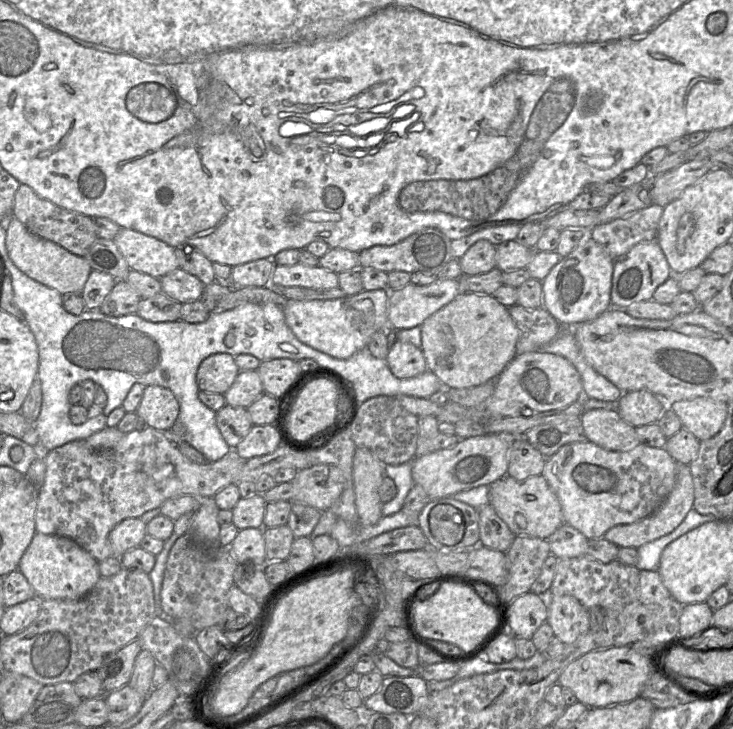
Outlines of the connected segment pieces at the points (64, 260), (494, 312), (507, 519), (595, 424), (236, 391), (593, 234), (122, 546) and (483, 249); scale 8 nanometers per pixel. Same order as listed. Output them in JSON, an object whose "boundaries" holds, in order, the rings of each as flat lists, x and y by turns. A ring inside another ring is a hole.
{"boundaries":[[[10,217,5,224,6,248,12,262,28,277,63,294,81,294,92,271,88,261,60,245,31,233,17,218]],[[460,293,421,325,421,350,427,362,427,369,451,388,470,388,497,379,515,358,518,338,519,330,508,308,488,294]],[[506,475,489,486,489,505,516,536,546,540,564,523,558,497,542,475,525,480]],[[593,409,581,415,587,440,611,451,628,451,640,444,636,428,626,422,617,410]],[[242,370,224,394,227,405,248,408,264,393,261,377,256,370]],[[651,204,623,218,594,225,588,236,616,260,640,242,656,240,662,212,663,207]],[[138,517,122,520,109,533,109,542,114,556,120,557,126,551,140,546,147,534,146,523]],[[481,239,459,258,459,264,463,275,487,273,496,267,496,247,488,240]]]}

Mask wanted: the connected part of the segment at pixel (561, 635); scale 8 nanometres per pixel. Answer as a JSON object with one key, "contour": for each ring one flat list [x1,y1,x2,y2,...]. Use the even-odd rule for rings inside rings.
{"contour":[[569,595,550,598,547,623,555,637,571,644,589,631,589,609]]}

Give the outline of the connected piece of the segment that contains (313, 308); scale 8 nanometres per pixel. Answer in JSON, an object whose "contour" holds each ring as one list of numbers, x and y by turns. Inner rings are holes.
{"contour":[[389,289,363,290,353,296,332,300,287,300,283,306,285,320,294,335,306,345,337,359,348,359,357,352,367,349,367,345,378,331,387,331]]}

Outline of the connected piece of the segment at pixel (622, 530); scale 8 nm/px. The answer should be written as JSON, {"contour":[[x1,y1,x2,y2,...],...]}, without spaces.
{"contour":[[678,464,676,482,665,501,648,517,632,524,617,525,609,529,603,538,621,547,638,549,640,546,657,540,674,531,693,508,694,485,689,465]]}

